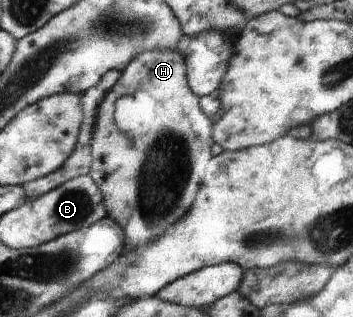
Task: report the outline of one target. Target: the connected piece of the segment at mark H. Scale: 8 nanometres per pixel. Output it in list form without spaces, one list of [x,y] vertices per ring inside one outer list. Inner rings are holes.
[[[145,50],[140,52],[126,66],[119,76],[116,84],[104,103],[98,109],[96,127],[92,137],[92,155],[90,178],[98,183],[103,195],[103,203],[107,209],[108,217],[111,217],[124,228],[127,242],[125,252],[133,250],[137,246],[144,246],[152,240],[164,234],[165,229],[173,225],[180,217],[183,217],[192,201],[195,200],[199,190],[200,179],[206,175],[206,168],[212,160],[212,145],[214,139],[211,137],[213,123],[203,113],[199,105],[199,98],[192,93],[187,85],[186,59],[182,53],[177,51]],[[144,91],[146,97],[154,101],[154,117],[150,122],[150,129],[142,136],[125,135],[116,124],[114,113],[115,103],[118,97],[124,95],[136,95]]]

